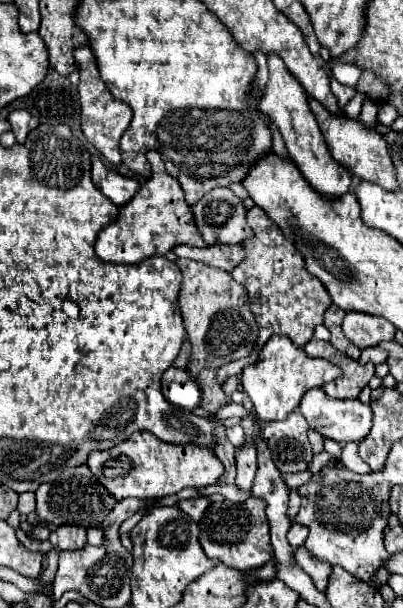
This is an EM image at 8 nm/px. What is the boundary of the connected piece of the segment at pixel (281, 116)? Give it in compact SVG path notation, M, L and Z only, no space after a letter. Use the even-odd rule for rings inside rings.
M278 55L268 57L268 67L270 67L270 81L268 89L260 101L260 111L270 115L276 127L280 129L286 149L290 153L290 159L296 163L296 167L302 171L306 181L326 197L340 197L346 191L350 191L352 185L352 175L348 169L344 169L340 163L336 163L326 147L326 141L318 129L318 123L314 119L314 113L310 111L308 97L300 83L290 75L286 65Z

